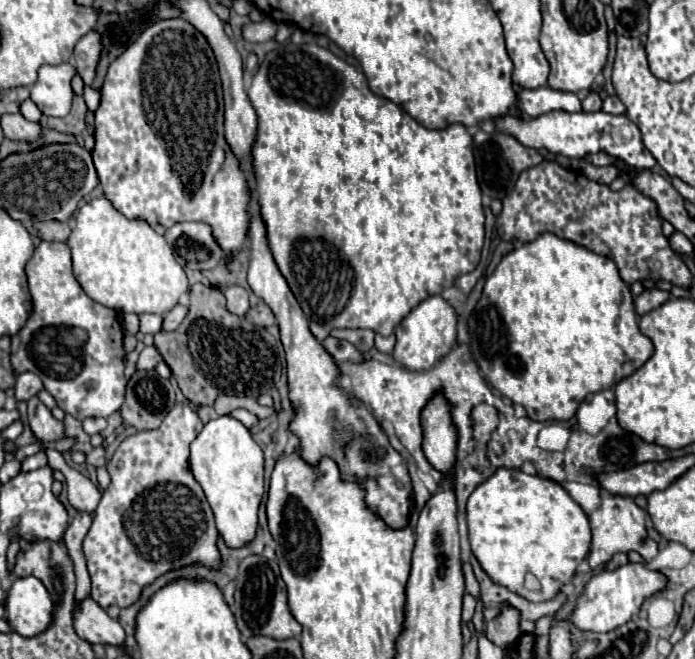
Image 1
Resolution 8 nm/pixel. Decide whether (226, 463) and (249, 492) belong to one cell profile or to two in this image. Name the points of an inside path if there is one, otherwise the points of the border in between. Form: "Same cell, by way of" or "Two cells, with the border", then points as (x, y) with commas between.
Same cell, by way of (238, 484)

